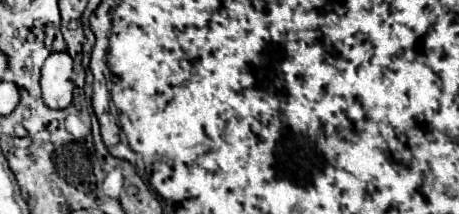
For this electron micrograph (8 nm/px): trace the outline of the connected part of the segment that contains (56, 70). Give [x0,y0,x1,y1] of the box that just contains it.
[41,52,73,110]

